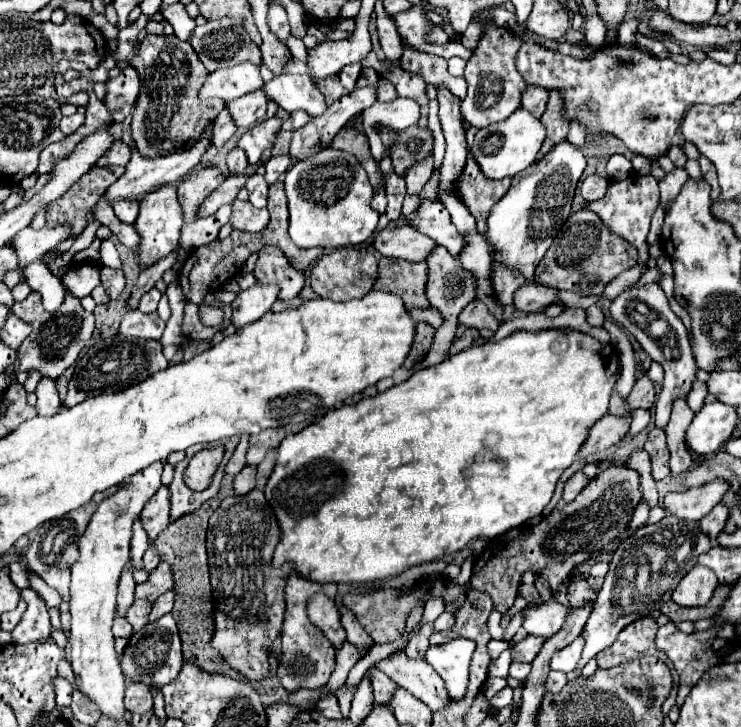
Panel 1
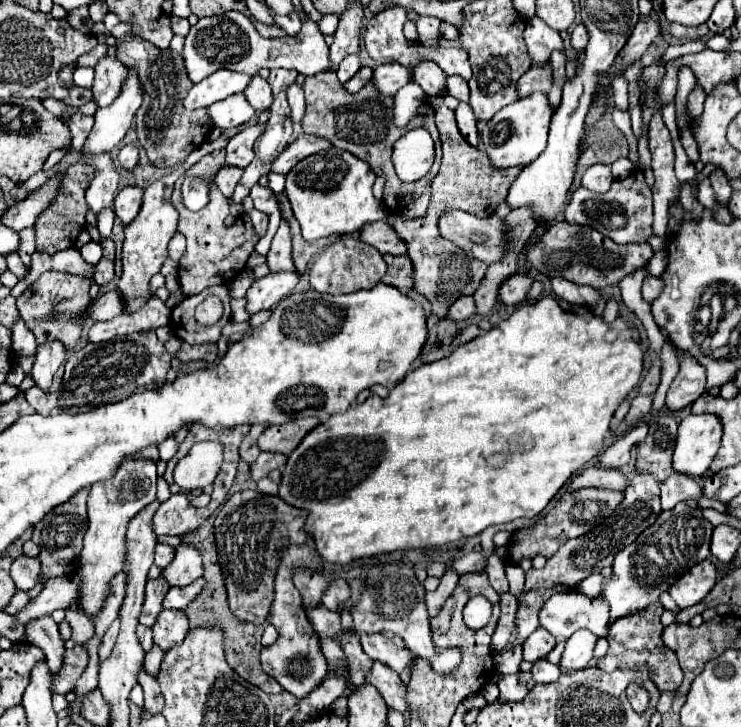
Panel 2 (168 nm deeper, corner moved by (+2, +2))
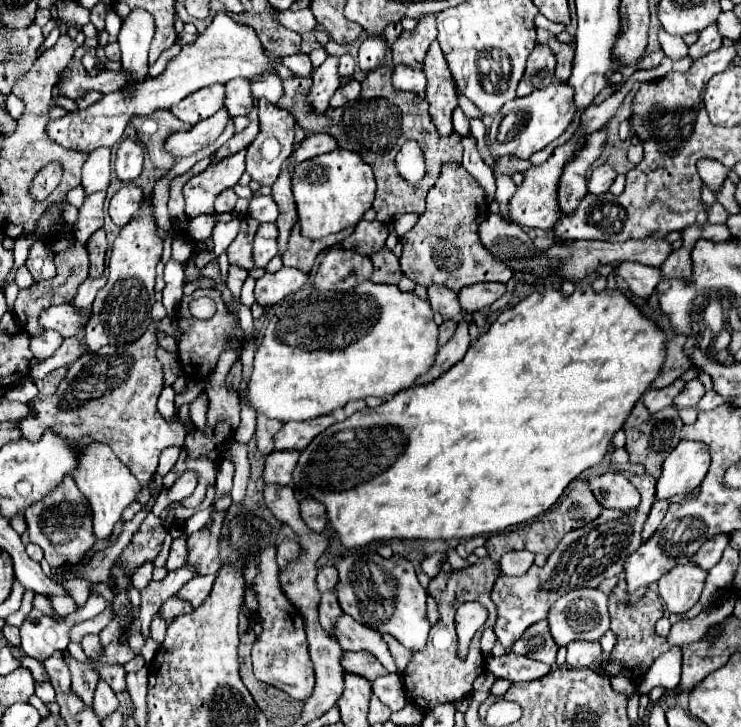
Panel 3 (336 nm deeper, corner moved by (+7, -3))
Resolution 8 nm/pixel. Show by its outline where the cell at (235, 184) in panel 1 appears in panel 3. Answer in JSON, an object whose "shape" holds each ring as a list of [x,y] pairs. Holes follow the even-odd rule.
{"shape":[[[263,97],[258,100],[257,109],[261,131],[255,137],[255,141],[247,147],[247,173],[259,185],[273,185],[275,179],[281,173],[281,165],[293,153],[295,123],[293,123],[293,115],[289,115],[285,109],[276,107],[276,105],[273,105],[267,99],[263,99]]]}

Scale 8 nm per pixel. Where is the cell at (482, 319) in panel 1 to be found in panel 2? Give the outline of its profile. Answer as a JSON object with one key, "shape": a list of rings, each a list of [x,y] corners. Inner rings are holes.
{"shape":[[[462,296],[462,298],[458,298],[458,300],[450,306],[448,316],[450,316],[454,322],[472,318],[472,316],[474,316],[474,298],[472,298],[472,296]]]}

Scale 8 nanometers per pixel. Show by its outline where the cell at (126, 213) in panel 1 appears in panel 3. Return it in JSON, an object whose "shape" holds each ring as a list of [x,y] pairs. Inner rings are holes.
{"shape":[[[125,185],[121,187],[109,201],[109,215],[115,225],[123,227],[127,225],[133,215],[139,209],[139,203],[143,199],[143,189],[137,185]]]}

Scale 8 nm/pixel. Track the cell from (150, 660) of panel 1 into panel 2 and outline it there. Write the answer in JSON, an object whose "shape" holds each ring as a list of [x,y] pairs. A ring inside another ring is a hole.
{"shape":[[[162,610],[152,630],[154,630],[154,644],[158,644],[166,652],[172,646],[180,644],[182,638],[188,634],[188,618],[184,610]]]}

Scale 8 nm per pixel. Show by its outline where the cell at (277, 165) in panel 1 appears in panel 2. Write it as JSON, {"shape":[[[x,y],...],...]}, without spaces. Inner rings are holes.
{"shape":[[[302,134],[292,144],[288,144],[288,148],[278,156],[278,160],[272,164],[272,172],[288,174],[300,160],[304,160],[306,156],[316,154],[320,150],[326,150],[326,148],[330,148],[330,142],[326,142],[326,138]]]}

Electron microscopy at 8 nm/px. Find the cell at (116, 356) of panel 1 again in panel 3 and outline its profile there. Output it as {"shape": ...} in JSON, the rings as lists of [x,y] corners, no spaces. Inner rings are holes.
{"shape":[[[157,301],[151,309],[149,329],[131,345],[105,345],[95,353],[81,355],[61,379],[51,397],[35,399],[29,403],[29,415],[21,421],[21,437],[37,441],[47,427],[69,439],[91,437],[107,443],[113,453],[131,469],[143,485],[141,505],[150,500],[147,483],[157,469],[159,453],[169,445],[181,445],[185,427],[167,423],[157,411],[157,397],[165,385],[163,367],[155,357],[157,325],[167,315],[167,309]]]}

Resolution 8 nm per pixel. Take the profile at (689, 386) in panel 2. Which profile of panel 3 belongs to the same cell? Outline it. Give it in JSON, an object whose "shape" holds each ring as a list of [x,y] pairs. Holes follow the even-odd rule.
{"shape":[[[691,379],[691,381],[685,383],[685,387],[681,389],[681,393],[675,397],[673,405],[675,405],[677,409],[695,407],[703,395],[705,395],[705,389],[703,389],[701,381],[699,381],[699,379]]]}

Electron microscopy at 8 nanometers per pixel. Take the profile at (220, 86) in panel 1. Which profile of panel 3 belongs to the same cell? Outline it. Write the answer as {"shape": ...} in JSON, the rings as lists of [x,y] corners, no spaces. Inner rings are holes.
{"shape":[[[215,83],[211,87],[203,87],[201,91],[195,91],[193,95],[187,95],[185,101],[171,107],[171,111],[177,119],[195,125],[201,119],[211,117],[223,105],[225,105],[225,85]]]}

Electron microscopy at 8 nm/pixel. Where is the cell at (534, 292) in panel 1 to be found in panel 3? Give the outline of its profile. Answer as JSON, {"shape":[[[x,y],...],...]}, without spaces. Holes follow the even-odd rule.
{"shape":[[[477,283],[473,287],[465,287],[465,291],[459,293],[461,307],[471,311],[481,311],[485,307],[491,307],[499,297],[503,297],[507,291],[505,283]]]}

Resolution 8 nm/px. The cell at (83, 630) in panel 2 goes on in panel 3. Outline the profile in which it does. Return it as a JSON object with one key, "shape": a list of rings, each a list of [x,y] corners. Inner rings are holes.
{"shape":[[[85,635],[81,639],[81,647],[83,647],[85,655],[87,657],[93,657],[93,659],[101,653],[101,643],[99,643],[99,637],[97,635]]]}

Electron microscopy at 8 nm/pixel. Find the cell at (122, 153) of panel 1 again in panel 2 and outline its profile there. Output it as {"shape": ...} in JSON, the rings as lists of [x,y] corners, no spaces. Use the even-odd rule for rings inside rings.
{"shape":[[[128,144],[120,150],[118,154],[118,162],[122,164],[122,168],[126,170],[132,170],[136,164],[138,164],[138,148],[134,144]]]}

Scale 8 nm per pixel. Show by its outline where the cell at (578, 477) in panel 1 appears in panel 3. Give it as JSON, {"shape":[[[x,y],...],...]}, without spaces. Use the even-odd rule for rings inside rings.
{"shape":[[[609,471],[589,479],[589,487],[605,509],[629,511],[639,503],[637,489],[627,481],[627,477],[623,477],[623,473],[617,471]]]}

